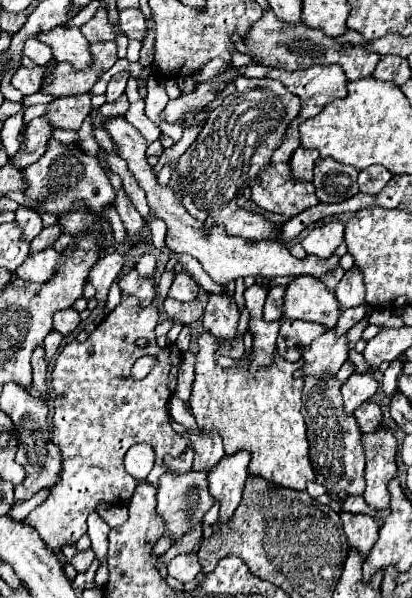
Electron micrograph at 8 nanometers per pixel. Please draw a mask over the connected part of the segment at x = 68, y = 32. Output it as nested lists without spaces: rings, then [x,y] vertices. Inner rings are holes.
[[[58,25],[48,33],[40,33],[38,39],[52,49],[56,61],[66,61],[74,69],[86,69],[92,63],[88,41],[78,27]]]

